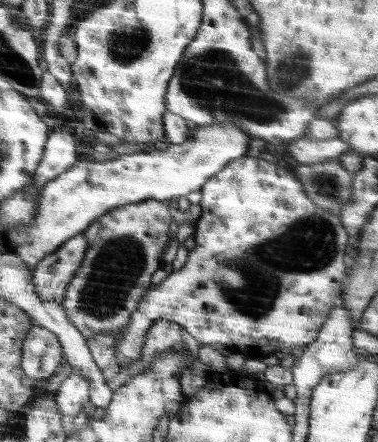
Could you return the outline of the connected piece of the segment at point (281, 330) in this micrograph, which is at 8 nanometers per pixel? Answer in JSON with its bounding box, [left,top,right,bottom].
[115,155,348,369]

